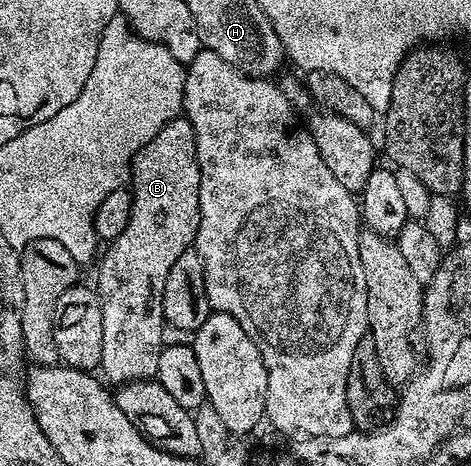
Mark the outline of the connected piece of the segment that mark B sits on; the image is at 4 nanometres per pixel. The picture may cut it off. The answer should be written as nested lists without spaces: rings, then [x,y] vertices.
[[[178,117],[165,123],[163,129],[159,129],[159,133],[155,133],[151,141],[147,141],[147,145],[137,150],[131,168],[131,192],[133,204],[130,221],[123,233],[104,248],[96,264],[98,267],[95,290],[101,298],[103,313],[103,357],[99,371],[113,385],[144,383],[156,376],[159,353],[163,346],[161,338],[167,325],[163,313],[163,285],[167,285],[167,273],[171,273],[171,265],[175,265],[177,258],[194,246],[197,238],[201,220],[199,161],[195,149],[195,129],[191,129],[189,119]]]

